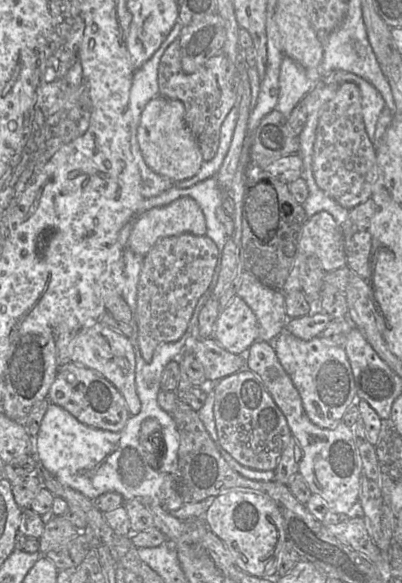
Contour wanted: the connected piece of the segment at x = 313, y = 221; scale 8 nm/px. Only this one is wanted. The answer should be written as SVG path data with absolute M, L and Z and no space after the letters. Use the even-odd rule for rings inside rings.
M326 211L314 214L303 225L292 270L281 290L284 294L302 290L300 272L309 255L316 255L326 272L346 266L340 225Z

